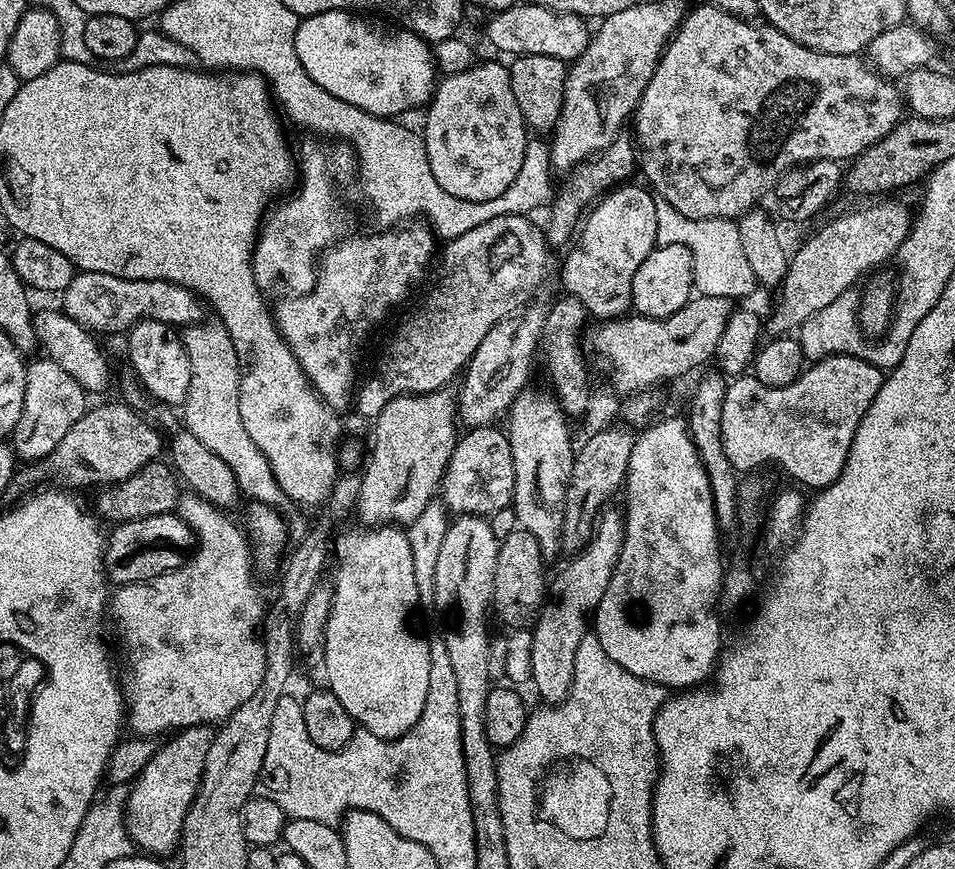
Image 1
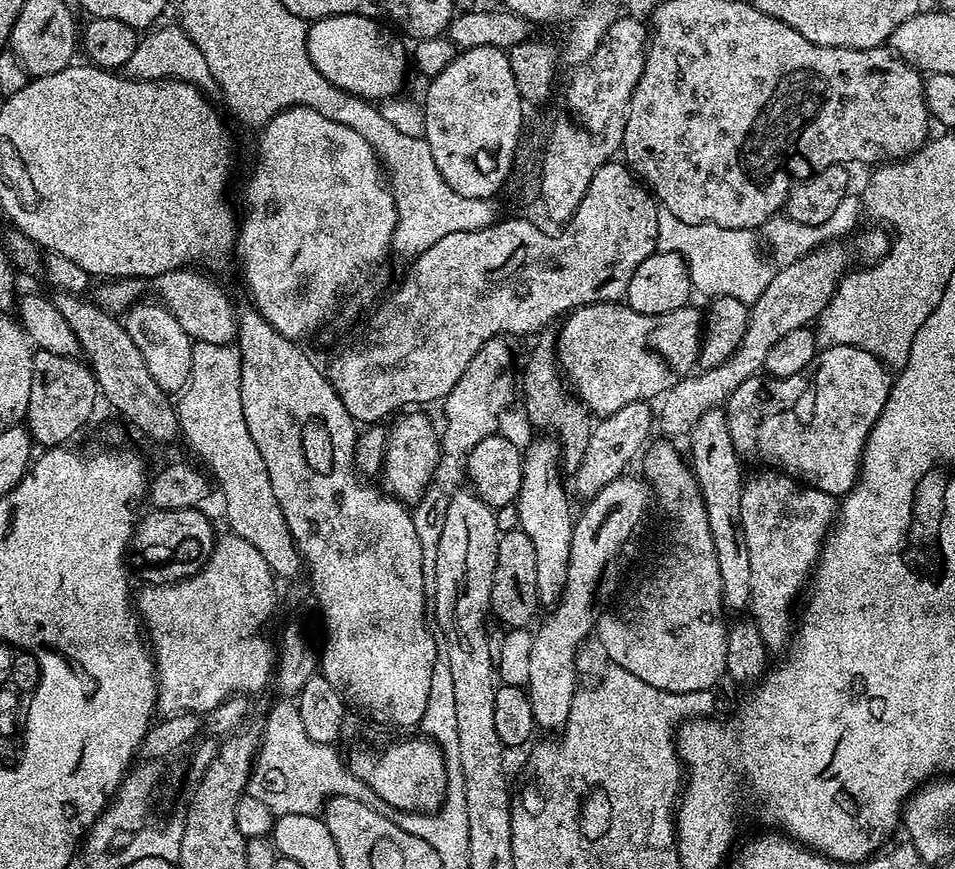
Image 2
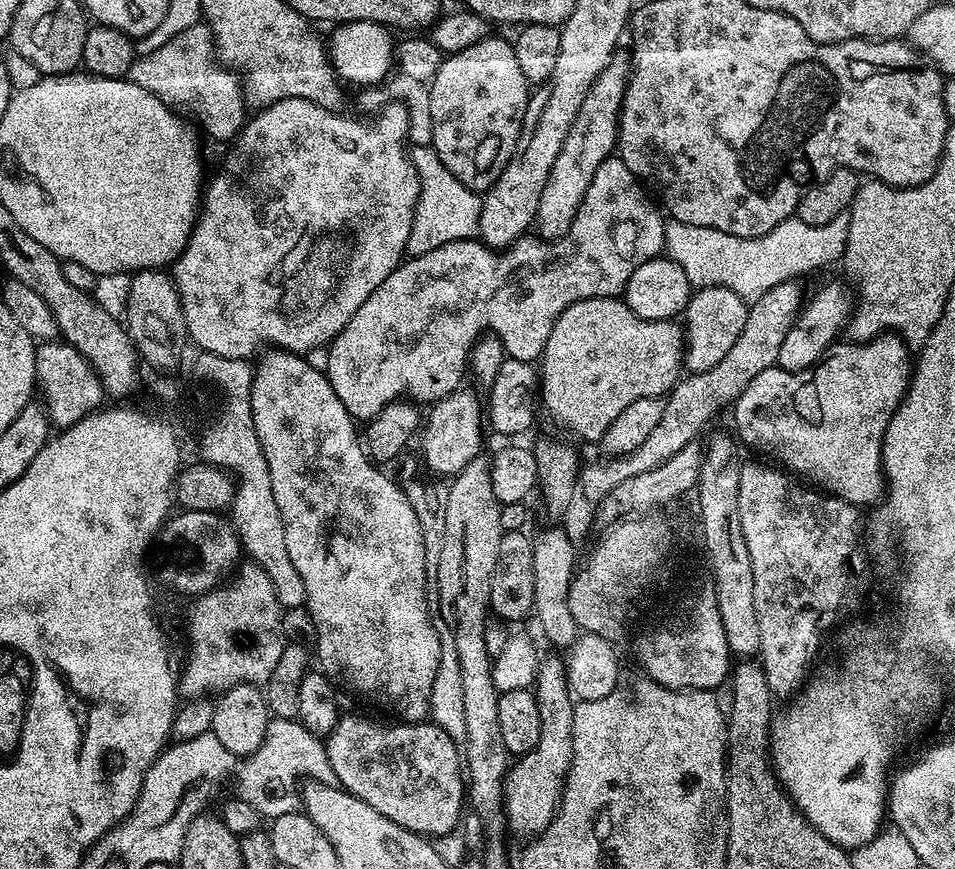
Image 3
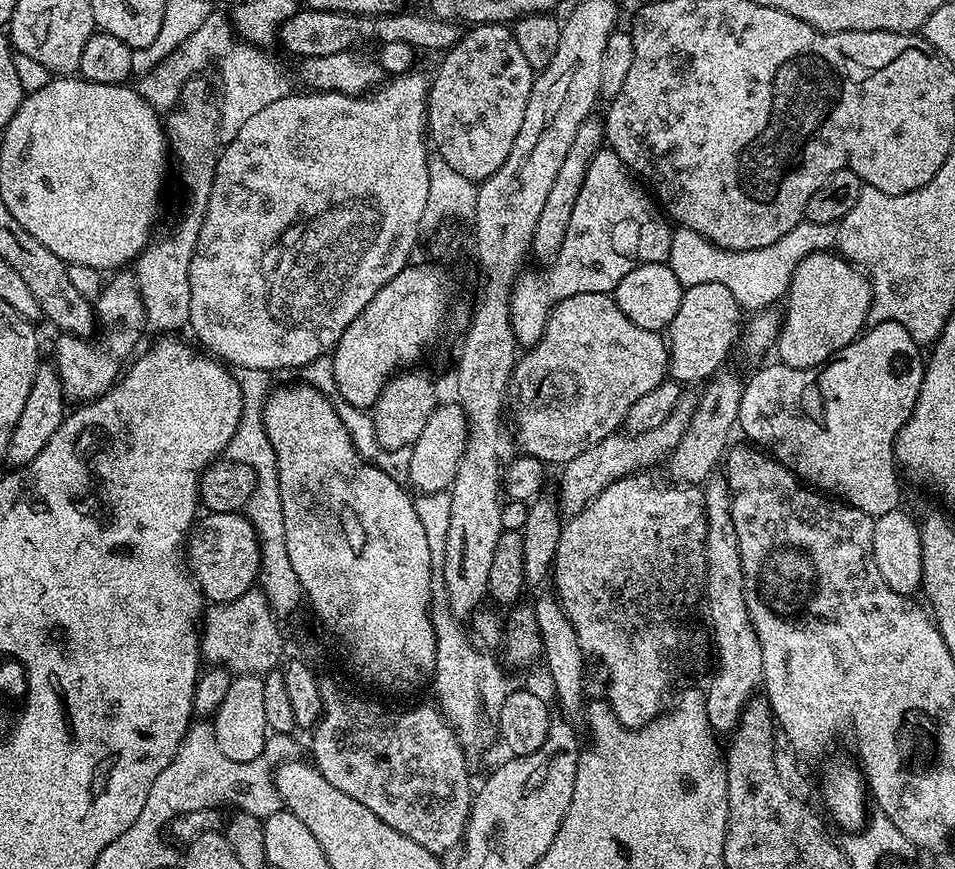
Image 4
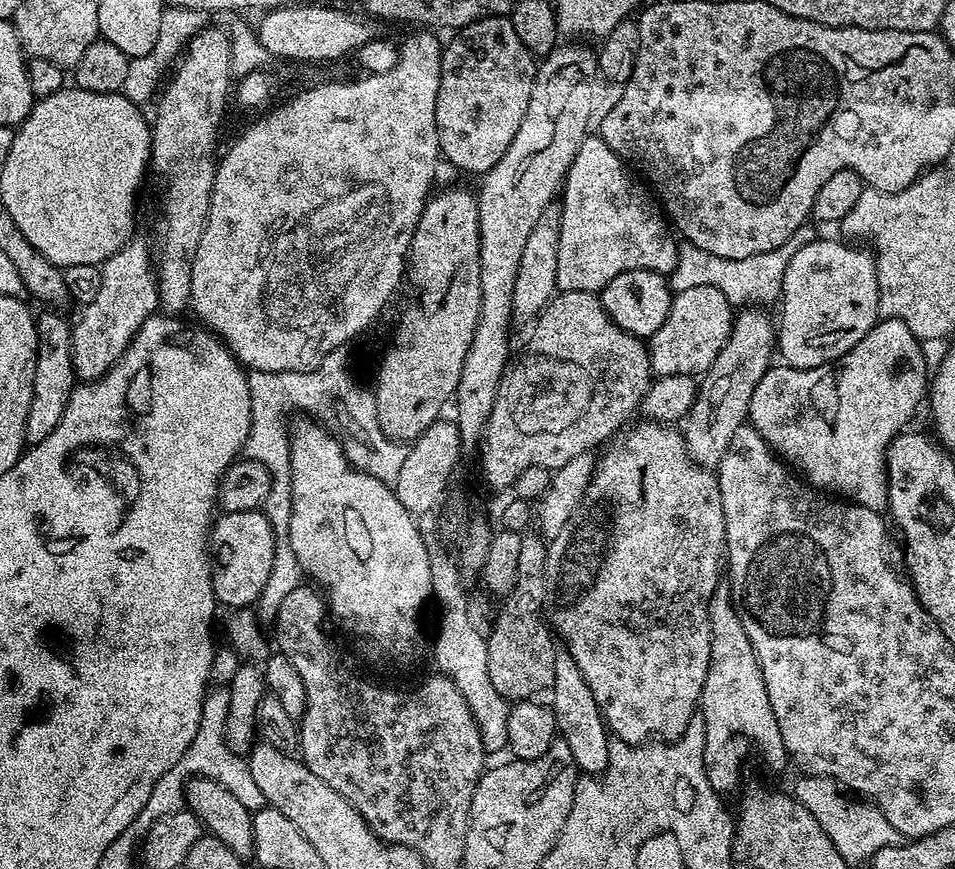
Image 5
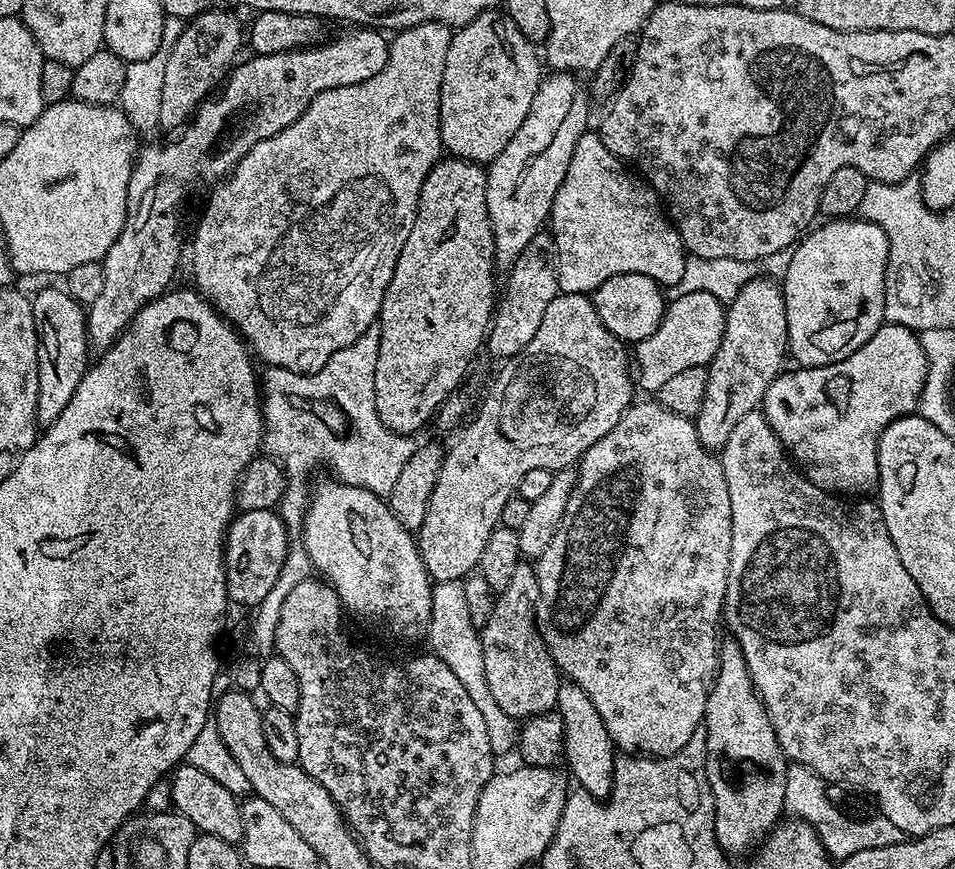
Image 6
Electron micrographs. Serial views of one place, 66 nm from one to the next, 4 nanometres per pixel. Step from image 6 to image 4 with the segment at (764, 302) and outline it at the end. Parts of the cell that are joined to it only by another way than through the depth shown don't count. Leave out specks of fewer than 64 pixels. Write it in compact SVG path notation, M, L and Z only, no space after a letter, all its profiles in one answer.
M724 370L707 381L703 388L705 388L704 394L700 400L698 398L698 403L692 411L690 426L682 442L678 442L678 446L671 452L667 461L667 464L669 463L667 475L673 481L693 486L703 485L704 481L719 469L716 468L719 464L721 467L725 459L730 441L733 439L732 428L734 432L740 418L740 399L744 393L744 380L741 377L731 376L728 370Z

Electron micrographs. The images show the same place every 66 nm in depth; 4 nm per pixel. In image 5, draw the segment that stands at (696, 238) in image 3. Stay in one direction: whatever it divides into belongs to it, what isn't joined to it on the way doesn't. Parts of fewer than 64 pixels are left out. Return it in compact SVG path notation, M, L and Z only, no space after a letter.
M805 226L798 229L782 246L778 246L778 250L770 250L766 254L754 254L750 258L718 258L718 254L706 254L706 250L698 250L698 246L687 242L681 243L678 247L678 262L670 274L670 287L673 293L678 293L682 290L690 290L694 286L715 286L718 290L722 290L722 294L726 294L726 298L734 306L760 302L756 300L772 300L775 296L777 299L784 290L784 275L786 266L790 266L790 258L794 258L794 254L798 254L798 250L802 250L802 246L817 239L817 236L818 232L815 232L812 226Z

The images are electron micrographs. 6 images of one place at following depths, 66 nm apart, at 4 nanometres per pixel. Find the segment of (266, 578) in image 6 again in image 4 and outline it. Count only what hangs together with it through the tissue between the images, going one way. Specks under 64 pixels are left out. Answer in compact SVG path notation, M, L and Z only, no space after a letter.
M205 511L192 525L186 541L186 567L193 580L200 586L200 595L212 604L234 602L242 594L253 591L260 578L260 543L254 526L243 511L209 512Z

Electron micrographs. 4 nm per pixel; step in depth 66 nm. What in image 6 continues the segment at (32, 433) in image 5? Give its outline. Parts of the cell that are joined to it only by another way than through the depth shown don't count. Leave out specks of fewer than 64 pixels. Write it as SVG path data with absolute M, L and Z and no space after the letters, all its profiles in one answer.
M63 287L44 288L31 297L34 326L38 338L38 410L36 423L40 426L52 424L62 410L66 410L78 382L82 382L90 367L88 352L88 318L85 305L72 297Z

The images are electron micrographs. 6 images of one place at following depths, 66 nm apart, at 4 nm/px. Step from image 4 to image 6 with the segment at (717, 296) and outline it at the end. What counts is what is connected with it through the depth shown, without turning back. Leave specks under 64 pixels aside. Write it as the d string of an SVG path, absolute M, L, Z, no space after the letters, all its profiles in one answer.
M695 292L694 294L682 294L676 296L675 299L665 307L664 317L658 326L658 330L654 330L654 334L650 334L650 338L639 341L634 348L634 380L637 385L640 384L645 388L645 393L659 393L660 387L669 378L675 378L677 374L682 374L682 370L690 370L691 368L703 368L708 365L718 354L718 346L722 346L722 334L724 333L724 317L726 315L725 301L714 298L714 294L706 294L705 292Z

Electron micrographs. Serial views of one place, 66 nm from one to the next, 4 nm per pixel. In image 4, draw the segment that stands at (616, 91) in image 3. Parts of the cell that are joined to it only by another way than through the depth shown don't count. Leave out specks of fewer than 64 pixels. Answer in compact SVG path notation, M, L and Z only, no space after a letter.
M599 115L589 116L582 126L578 126L578 134L574 134L574 146L566 153L562 161L562 170L558 170L558 178L554 178L554 186L542 205L542 214L538 214L538 222L534 226L531 255L537 256L543 262L555 260L556 255L562 250L562 242L566 242L566 230L570 227L570 214L574 214L574 202L578 202L578 190L586 178L586 170L596 152L601 151L605 143L604 121Z

